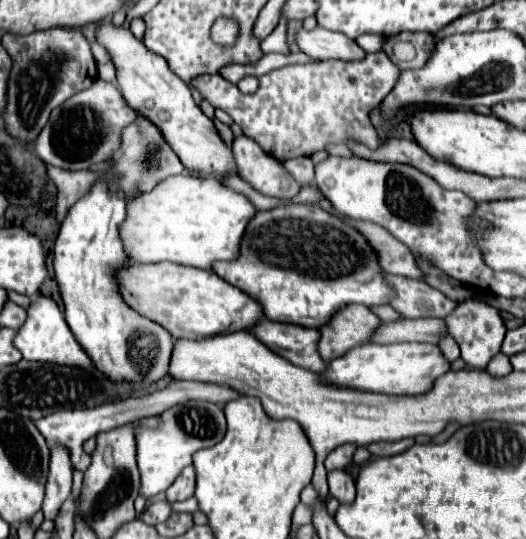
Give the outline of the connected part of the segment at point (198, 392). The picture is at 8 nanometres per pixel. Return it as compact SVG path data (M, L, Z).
M174 380L168 388L154 392L150 396L144 398L130 398L124 402L114 402L114 404L102 404L100 408L92 408L92 410L66 410L66 412L54 412L50 416L44 416L40 420L36 420L36 428L42 432L42 436L46 438L48 444L62 444L72 452L72 466L76 470L86 470L90 466L90 456L82 450L82 442L96 436L102 430L110 430L128 422L134 422L142 416L154 416L154 414L162 414L164 410L172 408L174 404L186 402L186 400L208 400L214 404L226 404L230 400L240 398L240 394L232 388L226 388L222 384L206 384L206 382L188 382L188 380Z

